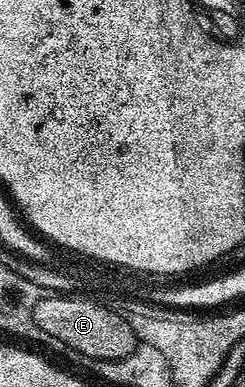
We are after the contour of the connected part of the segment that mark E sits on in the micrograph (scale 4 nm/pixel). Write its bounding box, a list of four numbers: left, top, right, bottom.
[34,295,139,360]

